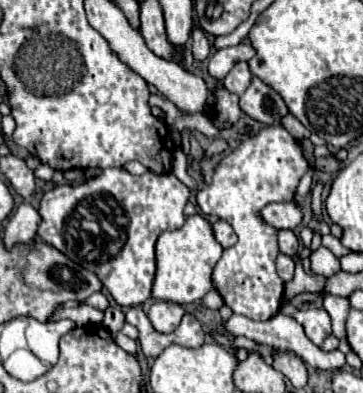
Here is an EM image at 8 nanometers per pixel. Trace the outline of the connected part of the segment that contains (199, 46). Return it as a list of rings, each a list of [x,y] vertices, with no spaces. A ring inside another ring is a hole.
[[[200,28],[192,32],[192,54],[194,54],[194,60],[206,60],[210,54],[210,44]]]

